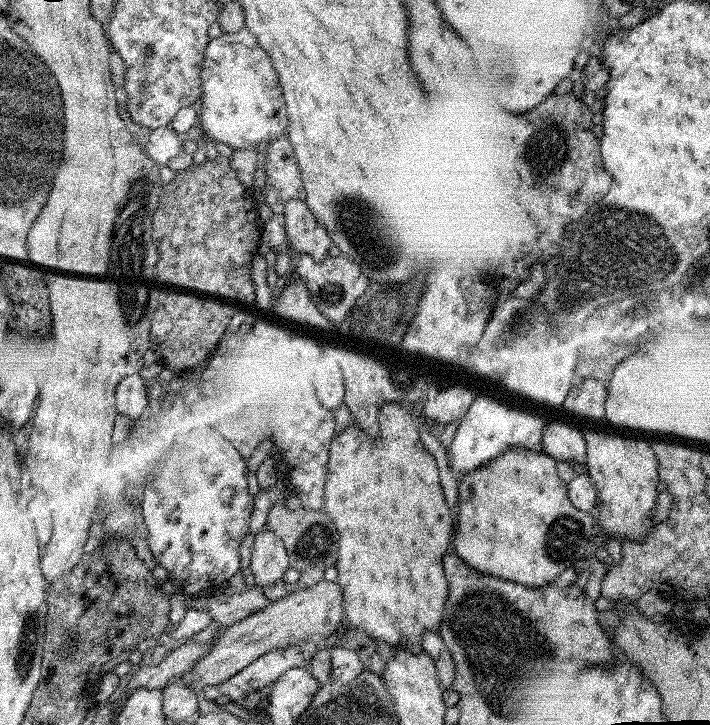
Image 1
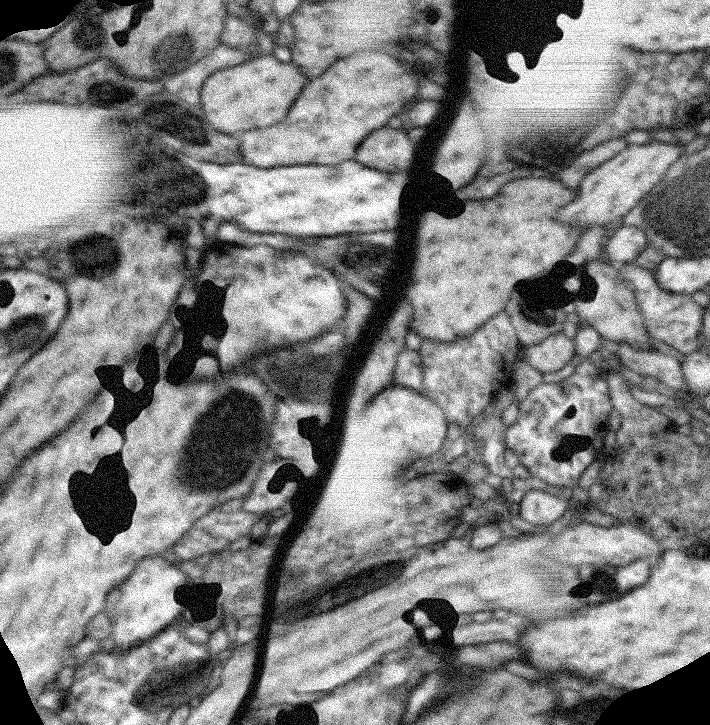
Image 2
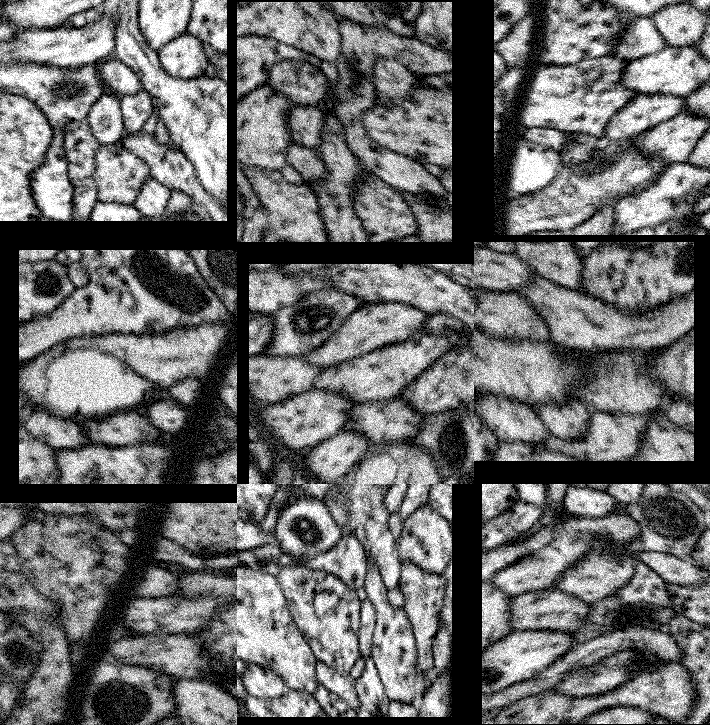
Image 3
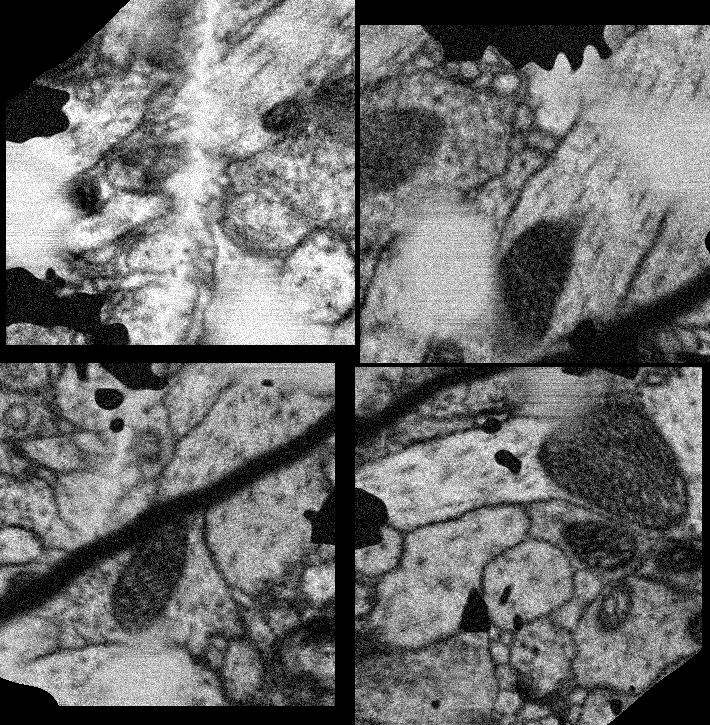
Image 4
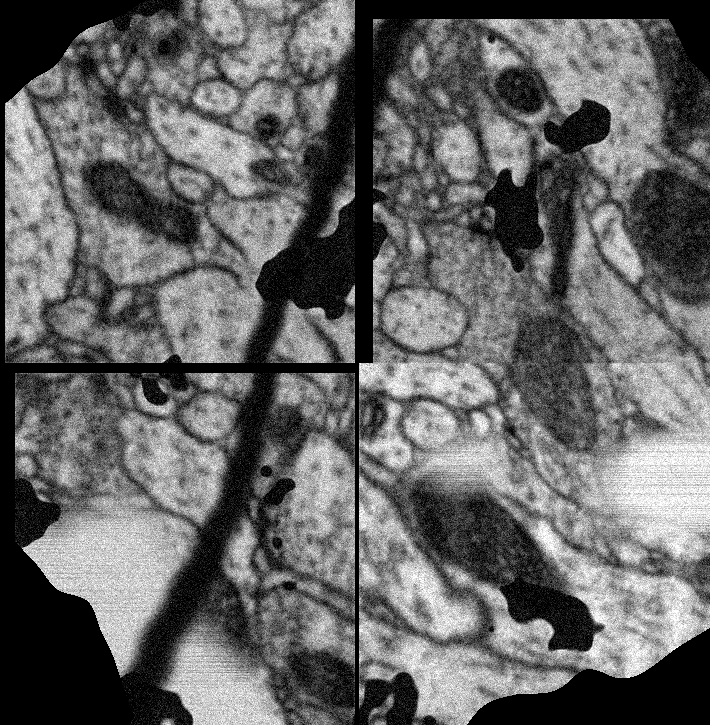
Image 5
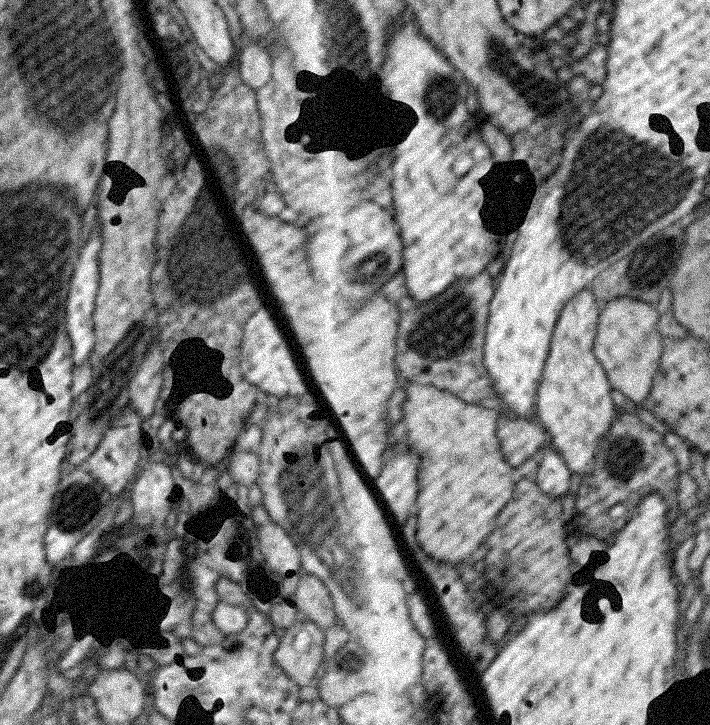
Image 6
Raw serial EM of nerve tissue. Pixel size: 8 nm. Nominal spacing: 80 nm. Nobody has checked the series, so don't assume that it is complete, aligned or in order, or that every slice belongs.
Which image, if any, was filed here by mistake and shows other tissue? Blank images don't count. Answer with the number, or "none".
3

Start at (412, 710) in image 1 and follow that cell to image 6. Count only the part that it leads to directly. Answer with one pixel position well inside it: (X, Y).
(296, 476)

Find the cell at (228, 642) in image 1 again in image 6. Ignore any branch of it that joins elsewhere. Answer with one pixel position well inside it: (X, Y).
(348, 675)

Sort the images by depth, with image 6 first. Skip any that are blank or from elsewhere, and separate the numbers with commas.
6, 5, 4, 2, 1

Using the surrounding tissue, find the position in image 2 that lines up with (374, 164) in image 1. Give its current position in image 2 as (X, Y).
(168, 439)

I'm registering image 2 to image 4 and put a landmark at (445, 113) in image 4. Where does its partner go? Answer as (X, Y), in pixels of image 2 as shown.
(248, 599)

